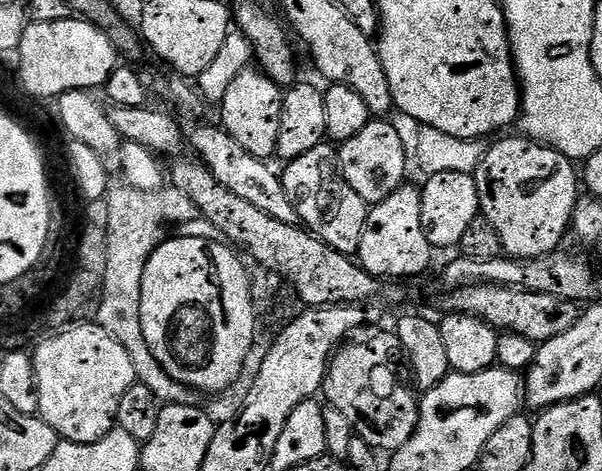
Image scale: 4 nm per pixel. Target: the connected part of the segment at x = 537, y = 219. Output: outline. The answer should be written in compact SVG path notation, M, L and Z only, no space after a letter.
M523 135L515 136L501 136L497 145L489 144L474 176L481 214L487 221L494 223L494 231L498 231L498 239L502 239L504 253L518 261L532 261L535 257L557 252L563 246L560 244L563 243L564 236L570 233L578 200L578 169L569 157L563 157L556 149L539 145L537 141L529 141Z

